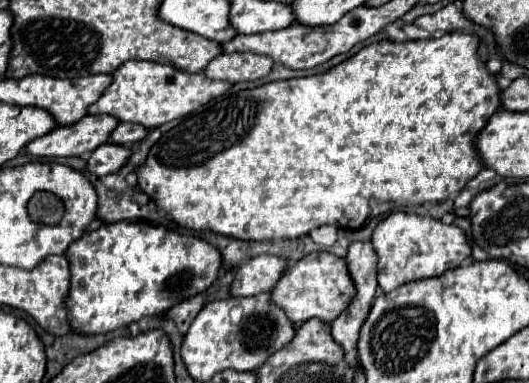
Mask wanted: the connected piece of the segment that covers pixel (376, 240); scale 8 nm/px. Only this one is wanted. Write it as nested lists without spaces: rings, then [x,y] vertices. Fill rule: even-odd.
[[[388,215],[376,225],[372,233],[372,247],[378,255],[378,285],[382,291],[394,291],[396,287],[416,279],[438,277],[470,257],[470,245],[462,229],[458,229],[456,225],[444,225],[428,215]]]

